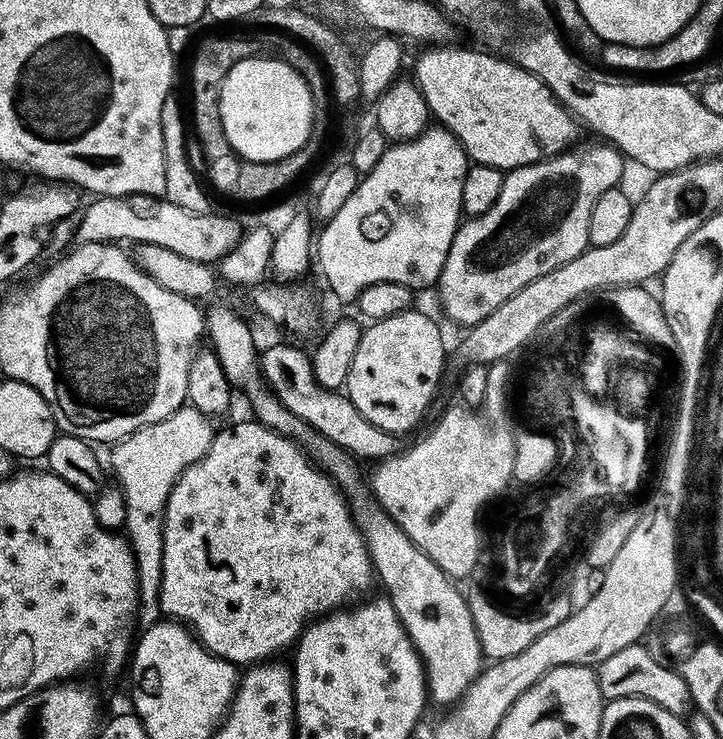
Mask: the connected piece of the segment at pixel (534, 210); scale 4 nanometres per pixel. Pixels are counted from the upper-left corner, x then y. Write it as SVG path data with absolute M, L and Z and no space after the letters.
M607 142L596 143L600 144L588 144L585 148L576 146L569 151L561 152L559 156L550 156L546 160L539 160L536 164L527 164L521 168L511 169L502 182L502 194L498 194L498 202L494 202L494 206L490 206L490 210L486 210L486 214L473 216L461 223L454 234L454 242L450 246L450 254L446 254L444 269L438 281L443 315L449 321L461 326L473 326L482 322L491 311L497 310L498 306L506 302L511 295L517 294L528 283L534 282L540 275L550 274L555 268L562 267L564 263L578 258L579 255L586 251L589 247L590 210L594 210L594 202L598 202L598 198L602 198L602 194L606 190L615 188L621 183L620 175L624 172L624 164L626 165L625 157L619 148Z

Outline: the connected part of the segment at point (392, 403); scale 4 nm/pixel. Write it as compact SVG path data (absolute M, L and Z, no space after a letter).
M413 310L399 312L390 318L373 320L361 331L358 351L346 385L346 395L362 416L384 432L403 434L408 432L424 416L424 411L432 404L436 391L440 388L440 378L444 374L446 353L442 348L440 324Z

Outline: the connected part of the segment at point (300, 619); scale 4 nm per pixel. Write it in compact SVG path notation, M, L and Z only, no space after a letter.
M247 418L241 424L232 424L213 435L210 450L198 462L186 469L172 487L168 495L168 505L164 508L162 531L162 590L160 591L160 611L194 633L197 640L214 656L228 660L237 666L251 666L271 661L283 648L291 649L300 639L301 632L309 624L328 613L351 605L351 600L359 601L364 591L374 584L374 569L368 547L364 545L364 535L356 526L353 513L346 503L346 497L327 472L321 470L310 459L307 452L288 436L278 434L265 424L257 424Z

